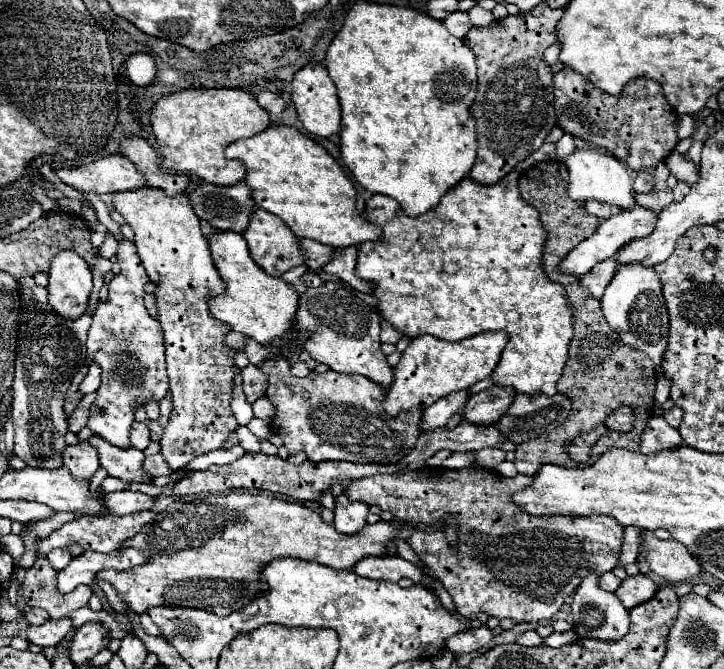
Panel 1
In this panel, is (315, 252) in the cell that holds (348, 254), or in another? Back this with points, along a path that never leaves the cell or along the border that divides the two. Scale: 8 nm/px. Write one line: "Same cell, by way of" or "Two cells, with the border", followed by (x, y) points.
Two cells, with the border (322, 269), (323, 265), (325, 265), (325, 263), (327, 263), (327, 261), (329, 261), (329, 259), (332, 257), (334, 248)

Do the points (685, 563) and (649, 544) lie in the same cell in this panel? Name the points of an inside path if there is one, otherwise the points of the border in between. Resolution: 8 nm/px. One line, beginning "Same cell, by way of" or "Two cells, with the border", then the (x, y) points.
Same cell, by way of (679, 554)

